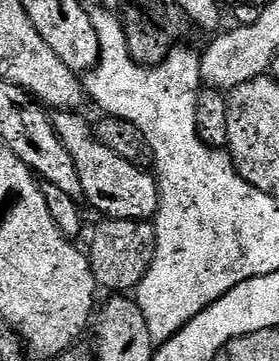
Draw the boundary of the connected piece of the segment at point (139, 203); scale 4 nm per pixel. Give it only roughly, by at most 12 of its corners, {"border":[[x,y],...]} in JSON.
{"border":[[82,114],[57,130],[86,196],[111,220],[153,221],[153,171],[103,144]]}

